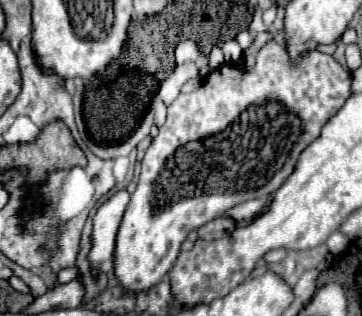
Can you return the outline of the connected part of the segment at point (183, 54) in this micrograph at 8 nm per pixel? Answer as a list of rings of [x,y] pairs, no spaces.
[[[181,41],[175,47],[175,61],[177,61],[177,65],[181,65],[185,61],[195,61],[197,67],[203,67],[209,63],[209,57],[205,57],[193,41]]]

